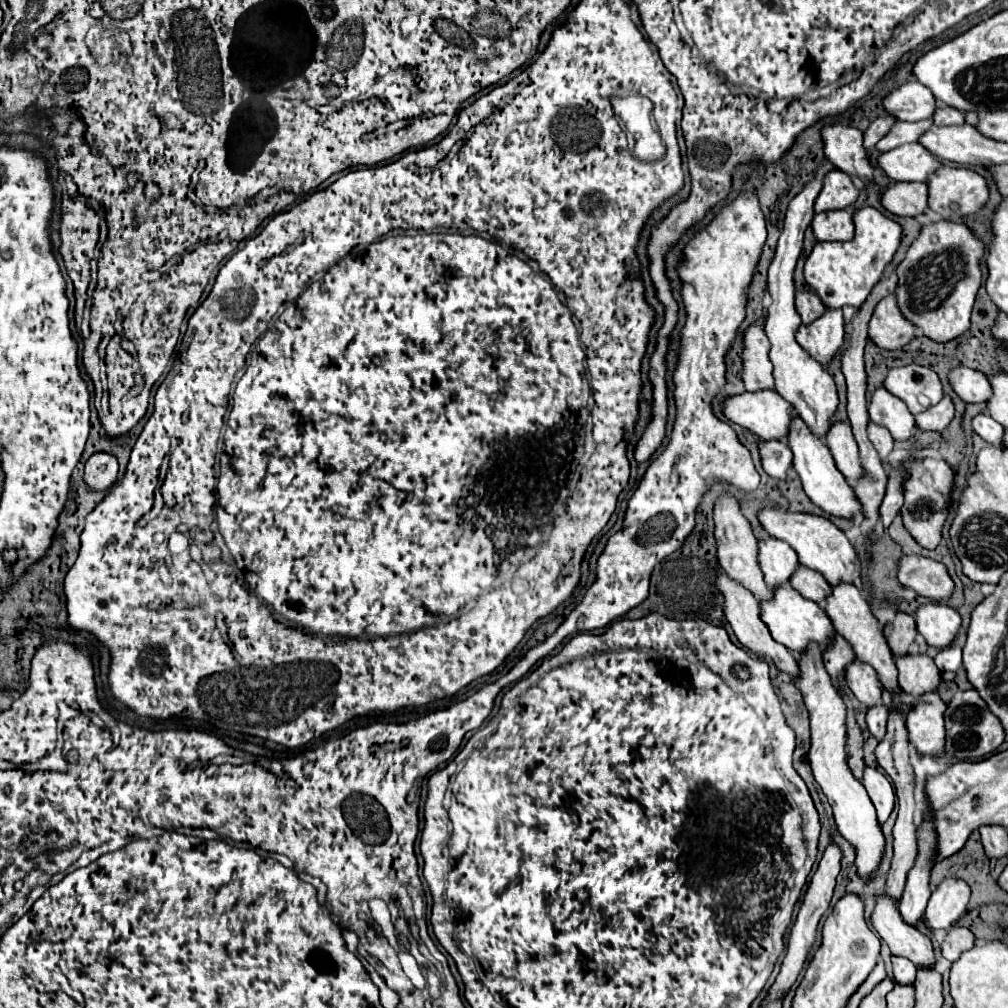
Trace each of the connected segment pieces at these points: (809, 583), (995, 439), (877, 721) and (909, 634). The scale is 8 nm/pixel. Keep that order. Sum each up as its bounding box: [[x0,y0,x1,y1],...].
[[789,566,831,604],[971,414,1005,446],[867,702,889,740],[885,612,917,656]]

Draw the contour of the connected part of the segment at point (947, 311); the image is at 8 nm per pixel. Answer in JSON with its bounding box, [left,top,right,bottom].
[897,220,985,342]

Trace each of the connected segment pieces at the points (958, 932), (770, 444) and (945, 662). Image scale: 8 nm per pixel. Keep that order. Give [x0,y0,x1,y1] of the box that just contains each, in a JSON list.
[[941,926,975,962],[759,440,791,480],[935,644,961,672]]

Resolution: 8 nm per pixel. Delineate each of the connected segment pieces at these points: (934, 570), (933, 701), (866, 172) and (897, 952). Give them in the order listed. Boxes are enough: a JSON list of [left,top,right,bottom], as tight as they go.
[[897,554,953,600],[905,694,947,756],[821,124,873,182],[871,894,937,968]]

